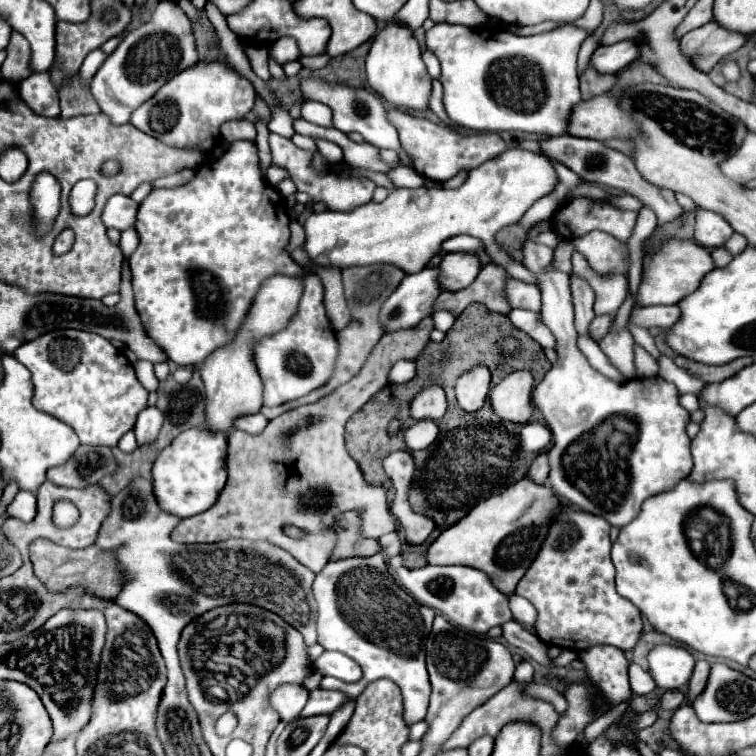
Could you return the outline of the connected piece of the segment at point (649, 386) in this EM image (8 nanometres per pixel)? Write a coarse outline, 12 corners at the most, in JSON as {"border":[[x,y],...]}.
{"border":[[530,241],[558,363],[532,393],[548,485],[626,527],[692,471],[662,377],[616,383],[576,345],[570,275]]}

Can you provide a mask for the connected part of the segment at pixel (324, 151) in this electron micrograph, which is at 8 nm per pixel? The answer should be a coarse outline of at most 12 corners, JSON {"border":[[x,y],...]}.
{"border":[[314,139],[328,163],[342,161],[342,149],[326,139]]}

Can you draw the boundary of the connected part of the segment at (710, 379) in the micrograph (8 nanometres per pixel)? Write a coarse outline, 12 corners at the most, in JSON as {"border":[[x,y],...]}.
{"border":[[676,357],[676,363],[690,369],[706,383],[720,383],[754,359],[736,359],[722,367],[702,365],[694,359]]}

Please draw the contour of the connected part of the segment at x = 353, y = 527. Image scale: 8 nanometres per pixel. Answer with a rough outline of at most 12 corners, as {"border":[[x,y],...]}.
{"border":[[360,513],[336,521],[338,543],[332,559],[370,557],[378,539],[360,535]]}

